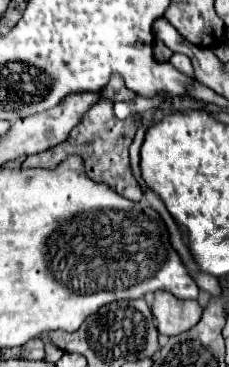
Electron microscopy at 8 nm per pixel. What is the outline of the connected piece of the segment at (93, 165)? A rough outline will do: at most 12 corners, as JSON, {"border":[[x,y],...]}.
{"border":[[99,100],[69,138],[21,168],[81,156],[85,174],[127,200],[143,192],[129,168],[139,116],[119,120]]}

